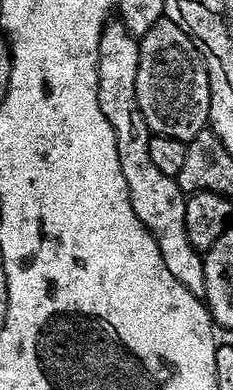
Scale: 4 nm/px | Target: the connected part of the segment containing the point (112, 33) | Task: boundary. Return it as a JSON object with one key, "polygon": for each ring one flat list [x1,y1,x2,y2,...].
{"polygon":[[108,22,103,27,99,43,99,85,97,86,97,102,101,102,101,114,109,118,109,126,113,126,117,138,117,162,121,162,121,174,125,174,125,186,129,186,129,202,133,206,133,214,137,214,140,222,149,230,149,234,157,242,157,250,161,250,161,258,169,274,181,282,190,292,199,294,203,291,203,256,195,251,189,242,189,234,185,234,185,202,187,196,179,189,179,181,169,174,161,174,157,166,149,159,149,142,152,133,147,129,145,118,137,102,137,66,139,65,139,40,131,36,123,24]]}

